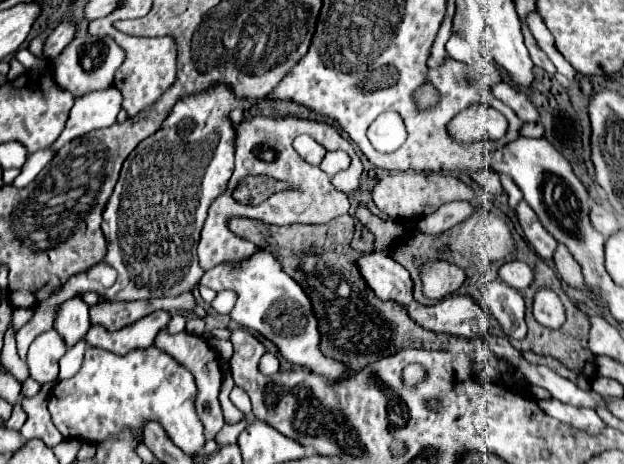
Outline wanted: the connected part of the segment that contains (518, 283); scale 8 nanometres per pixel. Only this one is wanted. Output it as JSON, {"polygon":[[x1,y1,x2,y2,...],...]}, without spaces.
{"polygon":[[507,262,501,266,501,280,515,290,525,290,533,282,533,268,525,262]]}

